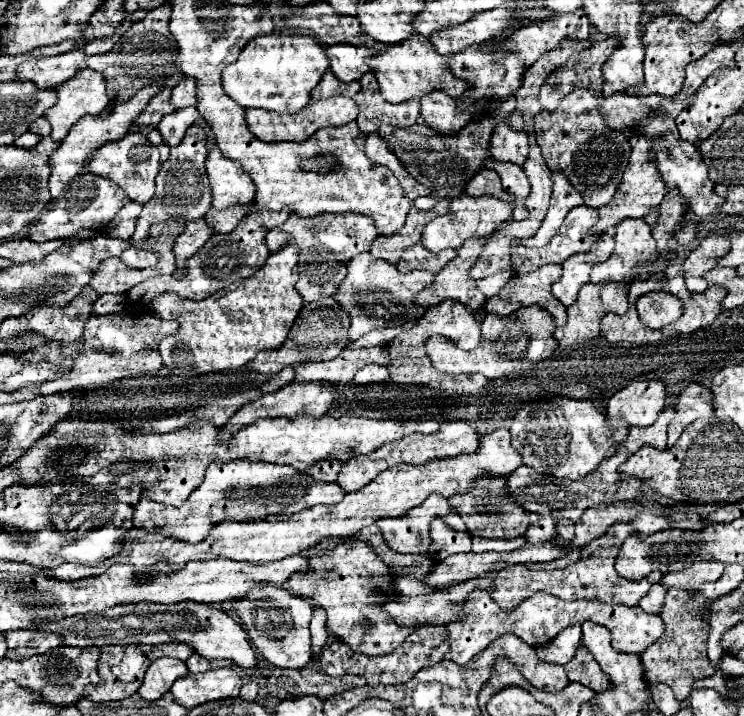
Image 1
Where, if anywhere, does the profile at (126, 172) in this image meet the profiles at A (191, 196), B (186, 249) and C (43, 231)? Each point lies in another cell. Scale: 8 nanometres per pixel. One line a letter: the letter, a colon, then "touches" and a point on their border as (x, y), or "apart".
A: touches (154, 184)
B: apart
C: touches (112, 180)

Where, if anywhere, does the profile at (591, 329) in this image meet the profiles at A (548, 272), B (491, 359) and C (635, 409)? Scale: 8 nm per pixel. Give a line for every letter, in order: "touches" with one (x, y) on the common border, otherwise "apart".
A: touches (564, 319)
B: touches (555, 337)
C: apart

